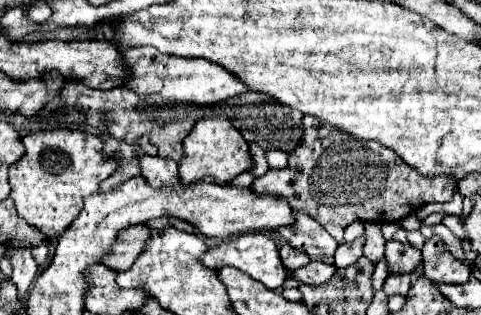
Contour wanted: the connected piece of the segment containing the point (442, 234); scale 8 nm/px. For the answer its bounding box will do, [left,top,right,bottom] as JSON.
[431,224,465,262]

